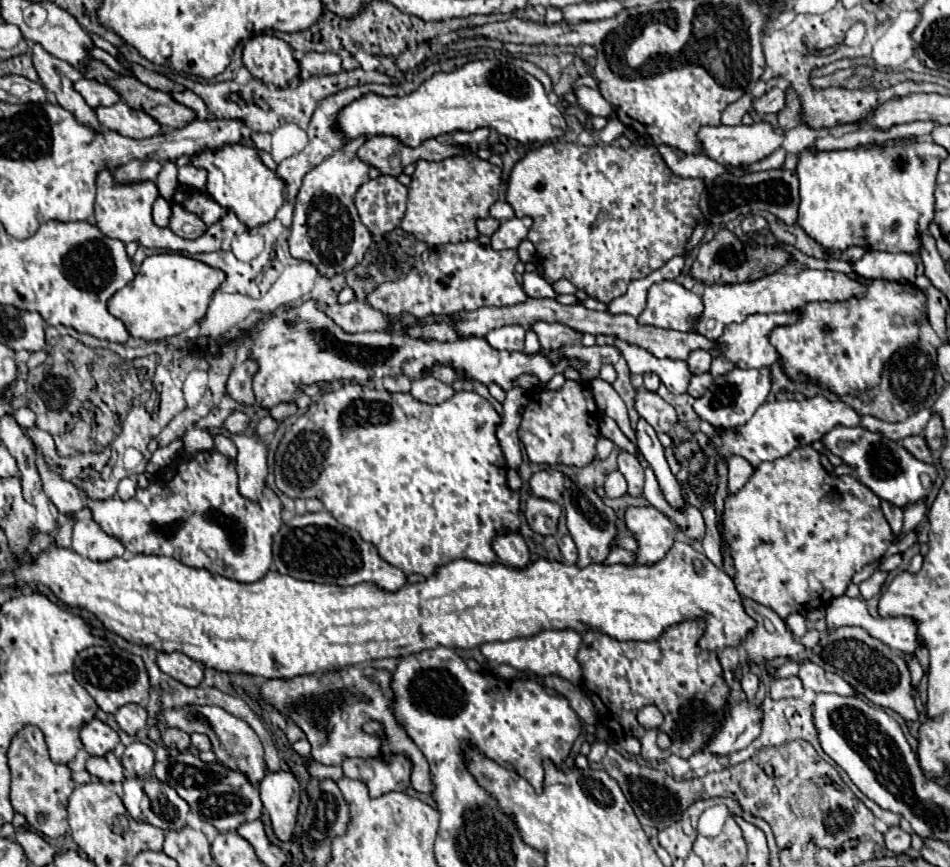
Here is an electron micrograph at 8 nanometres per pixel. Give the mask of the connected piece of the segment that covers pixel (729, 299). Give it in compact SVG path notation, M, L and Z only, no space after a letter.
M802 270L796 274L774 272L756 280L744 280L738 284L706 284L702 294L704 312L700 318L692 322L692 326L708 336L710 340L718 340L726 326L744 322L746 316L752 314L770 314L770 312L790 312L808 302L832 302L846 300L848 296L864 296L864 286L846 274L830 272L830 270Z

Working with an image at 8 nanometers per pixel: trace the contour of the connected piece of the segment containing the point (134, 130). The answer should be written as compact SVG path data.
M122 100L112 106L98 106L96 118L106 130L114 130L128 138L148 138L162 132L156 120L152 120L146 112L136 112L128 108L128 104L124 104Z

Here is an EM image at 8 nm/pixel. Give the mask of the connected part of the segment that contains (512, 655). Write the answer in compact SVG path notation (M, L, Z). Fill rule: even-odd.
M544 630L538 632L534 636L528 638L514 638L508 642L486 642L480 646L480 652L484 654L484 658L488 662L498 662L498 664L508 664L516 670L528 670L534 672L538 676L546 676L546 674L554 674L560 676L564 680L568 680L574 686L580 686L582 682L582 668L576 660L578 648L580 648L580 640L582 636L574 630Z

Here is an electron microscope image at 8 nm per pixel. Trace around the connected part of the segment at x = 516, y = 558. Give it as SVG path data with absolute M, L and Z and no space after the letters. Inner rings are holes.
M518 532L508 534L508 536L496 536L496 540L492 542L492 548L494 548L494 552L498 554L498 558L502 560L504 566L522 570L530 564L528 546Z

